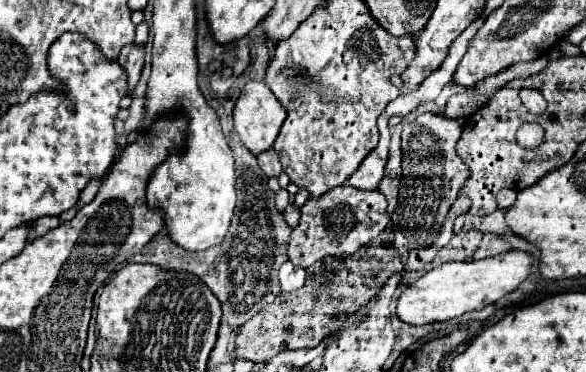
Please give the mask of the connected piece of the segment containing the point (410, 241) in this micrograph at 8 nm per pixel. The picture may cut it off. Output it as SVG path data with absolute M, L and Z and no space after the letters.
M420 114L414 122L406 124L402 130L402 188L398 196L398 206L392 214L392 230L394 230L394 248L396 250L416 250L428 248L426 244L434 244L450 206L460 194L464 182L470 178L470 168L456 154L456 142L462 134L462 122L444 118L442 114Z

